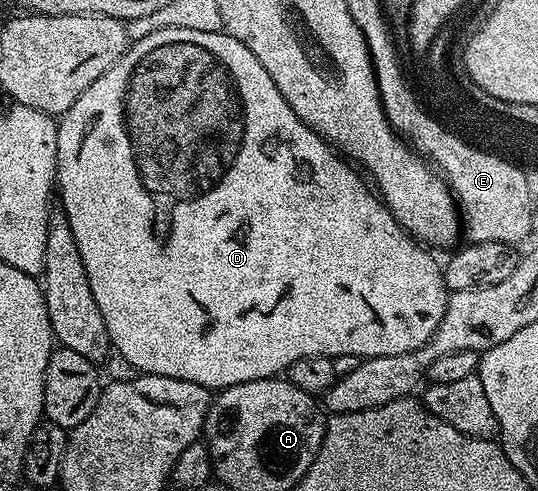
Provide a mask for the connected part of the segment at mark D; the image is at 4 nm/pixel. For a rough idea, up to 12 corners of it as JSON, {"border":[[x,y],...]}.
{"border":[[226,32],[58,119],[114,353],[218,392],[449,291]]}

